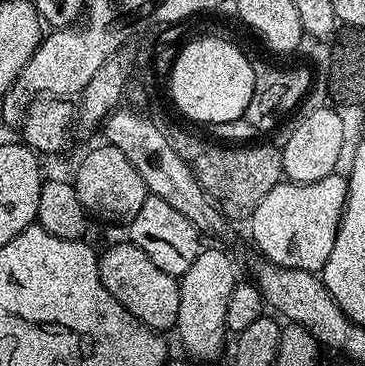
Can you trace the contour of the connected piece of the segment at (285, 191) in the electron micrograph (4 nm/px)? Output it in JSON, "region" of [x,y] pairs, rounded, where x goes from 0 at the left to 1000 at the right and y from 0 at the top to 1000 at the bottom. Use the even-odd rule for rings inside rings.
{"region":[[[932,473],[885,481],[860,497],[795,497],[773,492],[693,571],[693,661],[718,683],[723,713],[775,732],[819,732],[874,743],[918,678],[918,645],[929,634],[945,549],[956,533],[956,500]]]}

